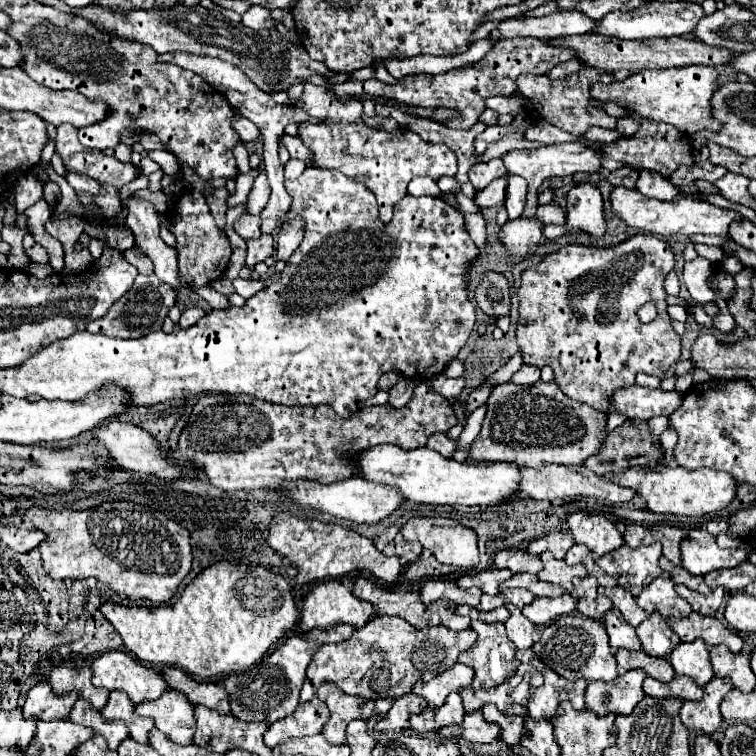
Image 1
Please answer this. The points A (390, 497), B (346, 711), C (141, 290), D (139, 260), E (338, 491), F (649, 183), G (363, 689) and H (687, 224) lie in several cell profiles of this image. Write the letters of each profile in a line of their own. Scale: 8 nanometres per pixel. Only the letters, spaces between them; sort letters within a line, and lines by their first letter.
A E
B
C
D
F
G
H

